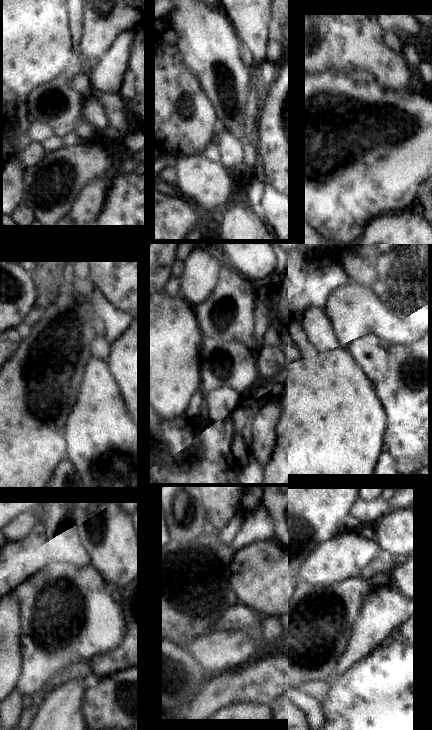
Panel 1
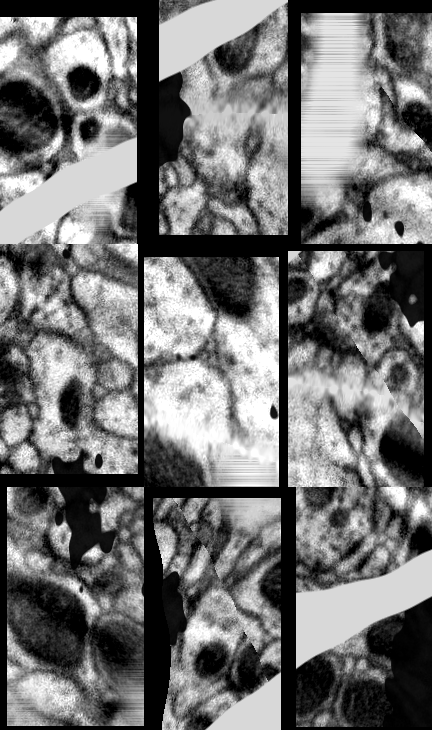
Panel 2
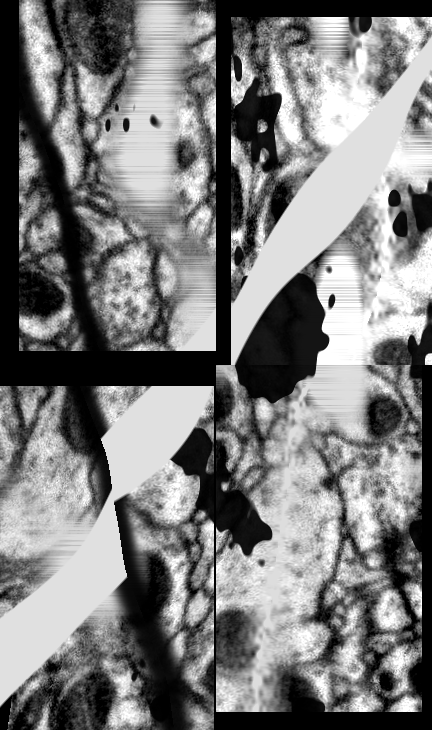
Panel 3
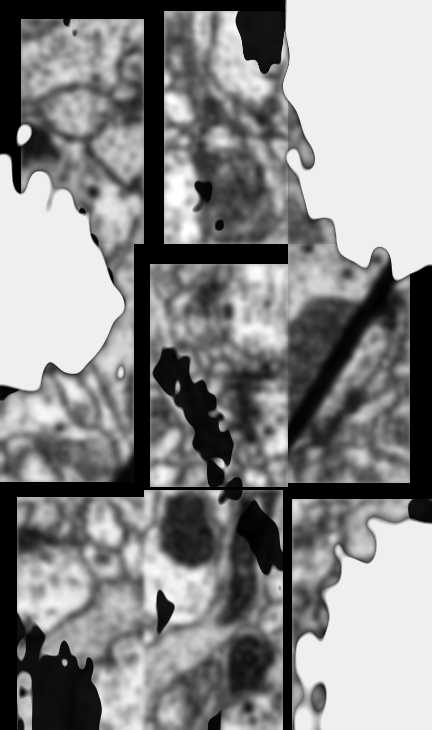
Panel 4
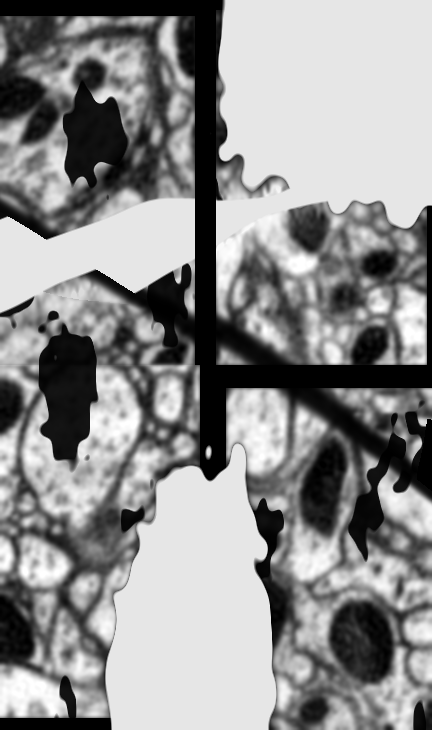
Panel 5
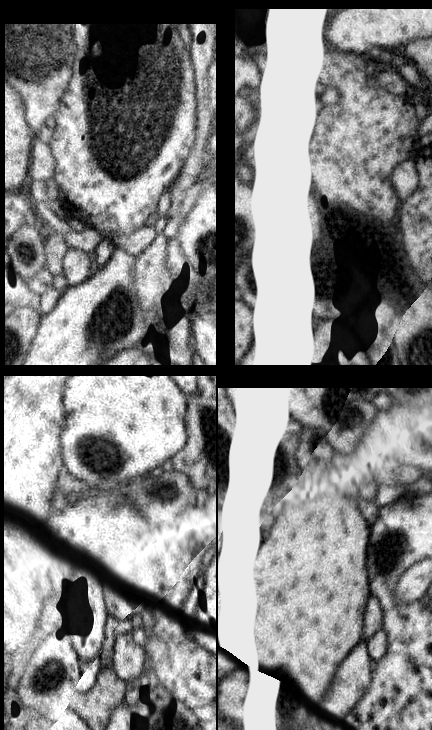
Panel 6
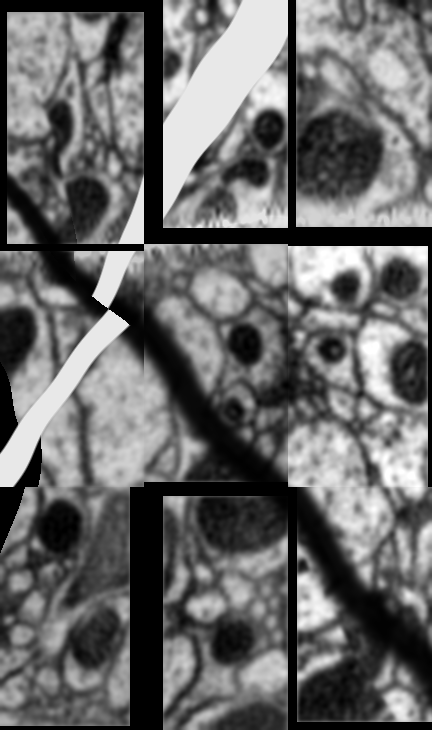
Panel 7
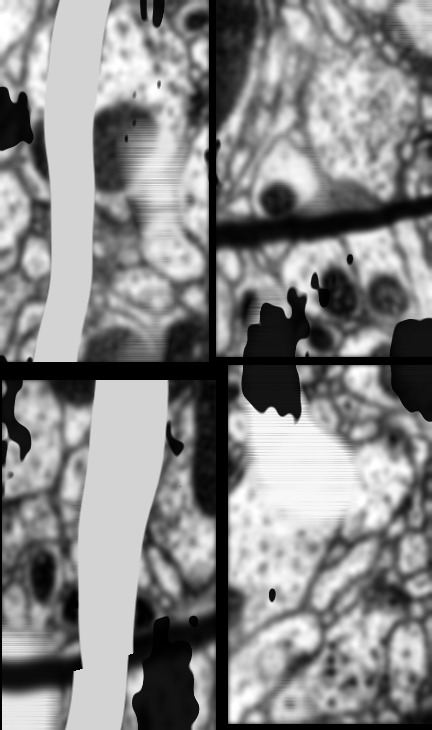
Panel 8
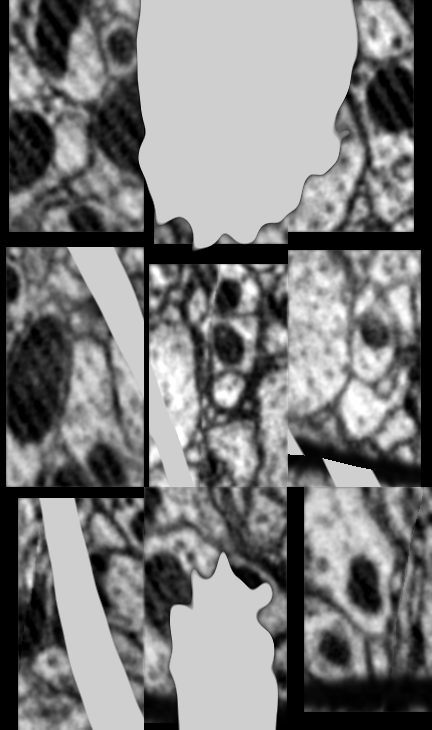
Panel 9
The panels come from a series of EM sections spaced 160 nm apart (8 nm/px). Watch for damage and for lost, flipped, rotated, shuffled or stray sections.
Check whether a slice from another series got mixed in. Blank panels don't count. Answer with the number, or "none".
4

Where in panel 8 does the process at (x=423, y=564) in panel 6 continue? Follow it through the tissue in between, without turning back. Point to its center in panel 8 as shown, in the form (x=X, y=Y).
(x=357, y=563)

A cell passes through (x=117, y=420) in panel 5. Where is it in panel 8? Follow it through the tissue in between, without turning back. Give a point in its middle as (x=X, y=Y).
(x=256, y=556)

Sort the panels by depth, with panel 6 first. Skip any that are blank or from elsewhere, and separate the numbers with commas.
6, 8, 2, 7, 3, 1, 9, 5

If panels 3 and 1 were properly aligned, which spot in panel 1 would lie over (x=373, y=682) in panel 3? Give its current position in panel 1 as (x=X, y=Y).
(x=397, y=605)

